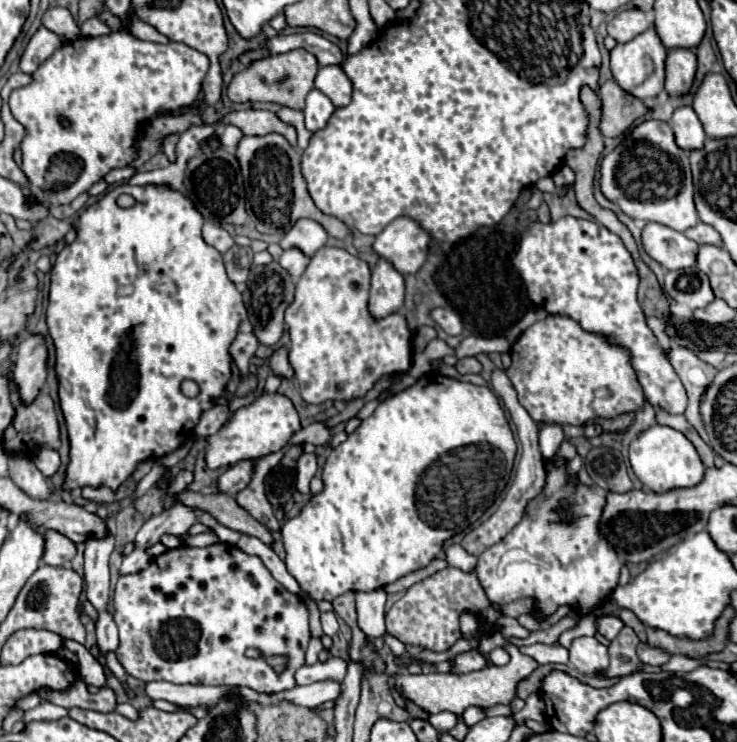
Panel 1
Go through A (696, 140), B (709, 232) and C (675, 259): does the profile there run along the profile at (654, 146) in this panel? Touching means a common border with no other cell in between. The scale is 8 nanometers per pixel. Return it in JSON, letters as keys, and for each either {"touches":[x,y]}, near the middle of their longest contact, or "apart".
{"A":{"touches":[675,139]},"B":{"touches":[691,226]},"C":{"touches":[670,227]}}

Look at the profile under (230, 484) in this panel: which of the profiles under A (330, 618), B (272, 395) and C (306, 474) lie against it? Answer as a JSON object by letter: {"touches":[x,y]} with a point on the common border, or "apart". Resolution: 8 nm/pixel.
{"A":"apart","B":{"touches":[241,460]},"C":"apart"}

